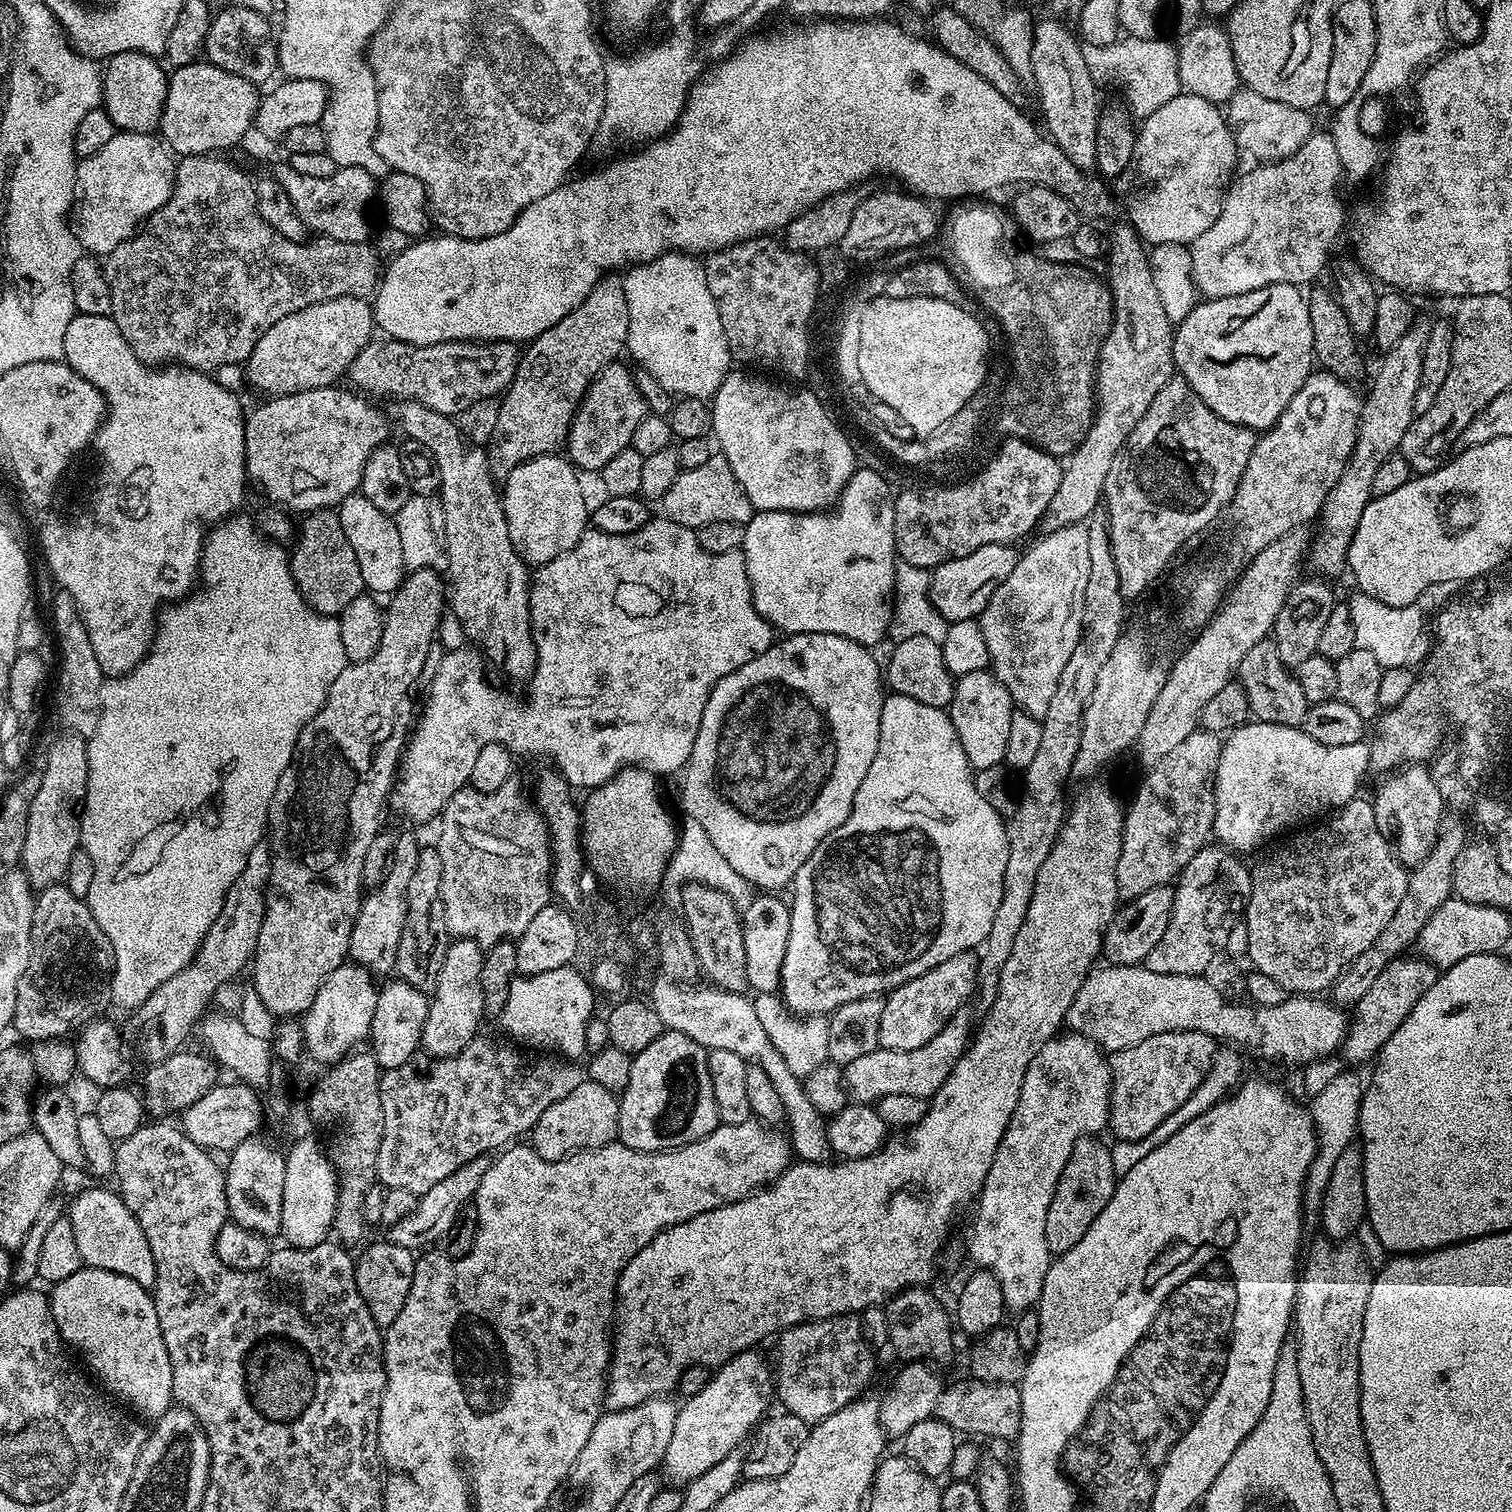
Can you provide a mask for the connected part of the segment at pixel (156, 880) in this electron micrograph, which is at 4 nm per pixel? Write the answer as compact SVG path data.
M244 514L229 516L227 520L217 524L215 528L205 535L204 552L200 556L200 570L202 573L202 586L197 587L195 591L185 596L184 599L167 605L159 613L156 621L156 637L153 638L152 646L148 649L147 654L140 659L140 663L135 664L125 676L113 676L105 679L104 686L100 689L98 730L87 741L88 785L86 786L83 805L79 811L80 848L86 854L90 854L90 862L94 862L94 882L90 886L90 894L86 903L94 914L98 926L111 942L112 952L116 956L116 967L112 973L112 1004L115 1007L128 1008L127 1010L135 1010L138 1006L142 1006L142 1002L146 1002L146 998L158 985L164 982L166 978L176 974L178 970L185 968L195 958L196 951L200 948L200 943L204 941L206 930L210 930L210 926L214 926L214 918L218 918L218 910L222 910L222 902L226 898L226 890L230 890L230 882L234 882L234 878L238 878L238 874L242 874L242 866L246 866L246 858L250 854L250 850L254 850L254 846L265 839L266 829L268 828L268 807L274 798L274 790L278 790L278 778L282 778L284 771L292 765L292 757L296 755L296 743L302 734L302 730L314 718L314 714L318 714L318 710L322 710L322 706L328 697L328 688L334 686L334 678L338 678L338 674L342 674L342 670L348 667L350 663L346 658L346 649L342 647L342 630L340 629L339 619L334 616L323 616L322 613L314 611L309 606L296 588L296 583L292 577L289 553L281 545L265 538L262 535L261 529L256 524L255 526L252 525L244 517Z

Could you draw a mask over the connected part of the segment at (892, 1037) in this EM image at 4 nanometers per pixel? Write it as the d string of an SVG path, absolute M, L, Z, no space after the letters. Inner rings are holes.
M975 951L954 954L954 958L938 962L934 970L887 993L878 1026L880 1047L886 1050L918 1050L918 1046L926 1046L926 1042L930 1042L930 1038L934 1038L934 1034L938 1034L952 1015L961 1011L967 998L969 1001L975 993L977 963Z

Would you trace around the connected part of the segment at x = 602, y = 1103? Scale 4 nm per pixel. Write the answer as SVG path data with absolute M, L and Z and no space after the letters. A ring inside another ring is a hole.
M585 1078L566 1098L558 1098L538 1118L530 1133L530 1147L547 1160L564 1160L576 1152L588 1148L601 1148L613 1143L618 1136L618 1110L620 1101L617 1093L598 1086L598 1082Z

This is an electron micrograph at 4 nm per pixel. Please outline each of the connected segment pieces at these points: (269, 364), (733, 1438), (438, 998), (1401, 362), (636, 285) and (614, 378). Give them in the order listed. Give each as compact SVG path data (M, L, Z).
M343 296L306 306L270 326L246 361L246 380L269 397L330 388L374 336L374 308L363 296Z
M748 1349L720 1365L713 1373L711 1381L702 1390L698 1390L698 1394L687 1397L684 1404L679 1405L674 1434L670 1434L670 1444L666 1446L662 1461L662 1476L669 1485L687 1486L691 1480L698 1478L698 1474L706 1474L711 1466L716 1466L723 1458L737 1451L742 1440L746 1440L765 1417L768 1400L771 1401L774 1392L774 1374L769 1361L767 1364L759 1352L757 1349Z
M453 939L446 950L446 962L436 979L436 991L431 993L420 1039L423 1051L430 1056L453 1056L471 1040L477 1039L480 1023L486 1020L482 994L482 962L485 949L473 940Z
M1414 326L1393 348L1383 353L1384 361L1372 380L1368 396L1366 392L1360 409L1360 431L1356 433L1356 445L1348 459L1348 468L1326 498L1324 511L1318 520L1324 533L1317 540L1315 537L1310 548L1310 564L1312 560L1313 566L1320 571L1317 573L1325 577L1333 578L1348 568L1348 547L1354 538L1354 530L1369 500L1373 499L1374 474L1378 474L1378 466L1382 466L1382 462L1386 462L1386 458L1399 449L1406 430L1416 416L1414 394L1418 394L1422 378L1422 354L1428 341L1428 328L1420 327Z
M664 253L651 261L644 261L638 265L631 265L623 275L624 289L626 290L626 302L630 310L630 330L628 331L628 342L626 345L627 355L632 355L640 363L639 367L649 372L673 397L683 398L692 396L696 400L707 401L712 399L732 368L732 359L729 354L729 344L726 342L725 330L722 328L721 315L718 314L717 302L710 292L709 280L705 274L704 264L691 253Z
M624 362L606 365L588 387L588 393L572 420L566 445L567 459L581 471L599 472L614 455L631 445L634 430L647 414L648 403L638 390L633 369L628 369Z

